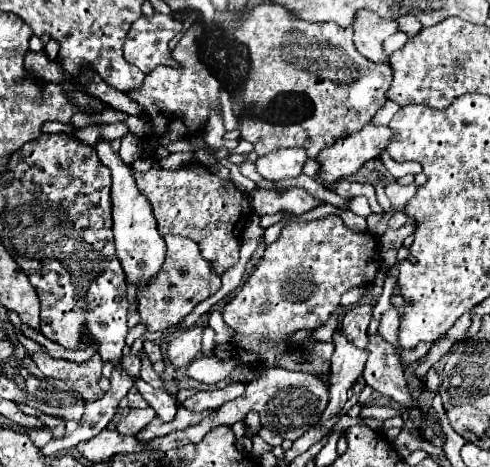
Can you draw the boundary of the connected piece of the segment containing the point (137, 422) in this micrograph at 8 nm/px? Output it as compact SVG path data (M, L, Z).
M146 407L146 409L130 409L128 415L116 423L116 431L122 433L122 435L136 435L154 417L156 417L156 413L150 407Z

